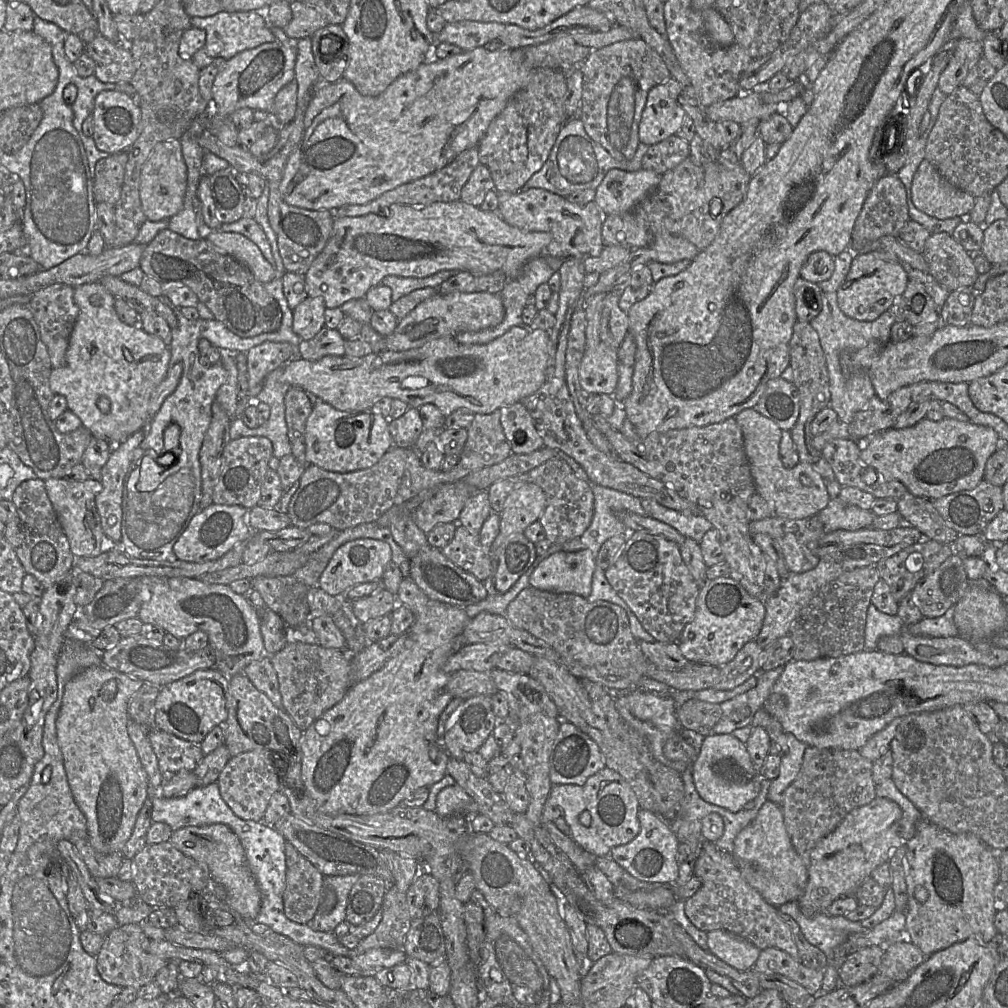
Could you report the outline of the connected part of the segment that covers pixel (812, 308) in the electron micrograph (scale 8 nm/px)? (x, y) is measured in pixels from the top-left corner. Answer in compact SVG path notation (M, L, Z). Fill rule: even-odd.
M799 277L794 285L795 312L799 321L810 322L823 306L823 290L817 283Z

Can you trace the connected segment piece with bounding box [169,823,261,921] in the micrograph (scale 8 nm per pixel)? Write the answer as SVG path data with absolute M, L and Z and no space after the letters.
M226 824L189 826L175 830L169 840L184 855L205 864L211 879L221 884L227 893L229 906L245 921L254 921L260 912L261 895L250 870L245 850L236 833Z

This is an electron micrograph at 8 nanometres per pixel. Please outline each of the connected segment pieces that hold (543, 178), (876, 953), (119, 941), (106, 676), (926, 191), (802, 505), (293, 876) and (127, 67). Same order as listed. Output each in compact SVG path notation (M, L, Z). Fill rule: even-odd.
M578 118L569 119L561 128L557 139L542 168L534 173L521 190L541 188L562 197L581 190L596 190L611 169L634 172L642 168L642 158L649 146L639 143L635 155L629 161L617 161L600 144L592 140Z
M880 946L850 952L839 969L840 985L853 987L869 980L877 972L883 954Z
M141 924L119 926L111 931L96 955L97 969L102 979L109 984L136 989L155 981L156 975L169 960L150 953L149 942Z
M104 665L91 666L71 678L64 689L62 704L56 719L57 741L63 754L63 764L75 802L87 820L88 839L100 853L121 852L130 838L136 818L150 797L148 775L128 734L128 706L144 682L136 677Z
M926 159L912 181L912 201L920 211L939 220L970 216L976 198L949 183Z
M754 407L742 410L734 418L743 433L744 450L756 493L773 506L774 516L787 519L810 518L828 505L831 498L825 479L810 464L800 461L792 468L784 467L779 454L782 430L773 420Z
M300 855L298 862L287 867L286 886L283 893L283 906L286 917L299 924L307 924L317 913L324 896L324 875L303 855Z
M100 34L85 43L84 52L95 62L95 76L105 83L129 83L136 68L127 42L111 42Z

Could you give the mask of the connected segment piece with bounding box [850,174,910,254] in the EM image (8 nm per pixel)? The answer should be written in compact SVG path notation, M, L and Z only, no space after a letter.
M886 174L881 177L871 188L869 191L862 209L856 219L853 231L852 231L852 239L850 244L850 250L854 254L865 254L858 253L858 251L866 246L868 243L875 241L883 236L898 236L900 230L904 227L904 225L910 219L909 210L908 210L908 202L906 195L906 188L902 181L895 174Z

